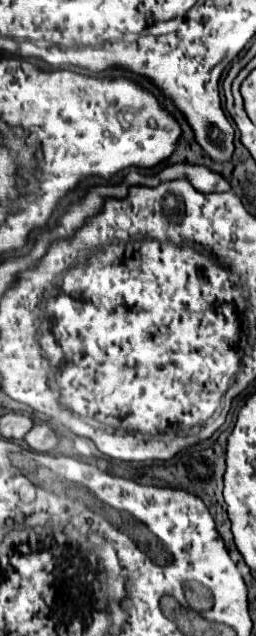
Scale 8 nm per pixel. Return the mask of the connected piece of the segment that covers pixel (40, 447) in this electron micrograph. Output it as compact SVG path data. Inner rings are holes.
M35 424L23 440L33 452L51 452L57 446L59 436L47 424Z

